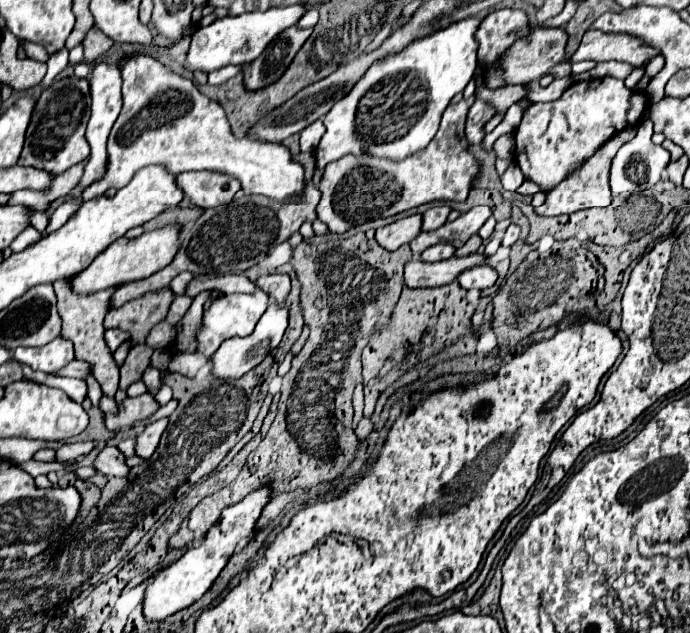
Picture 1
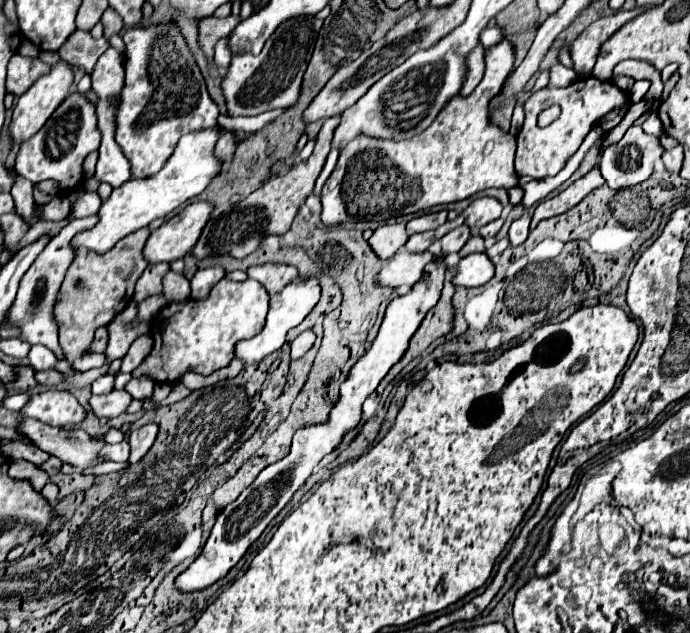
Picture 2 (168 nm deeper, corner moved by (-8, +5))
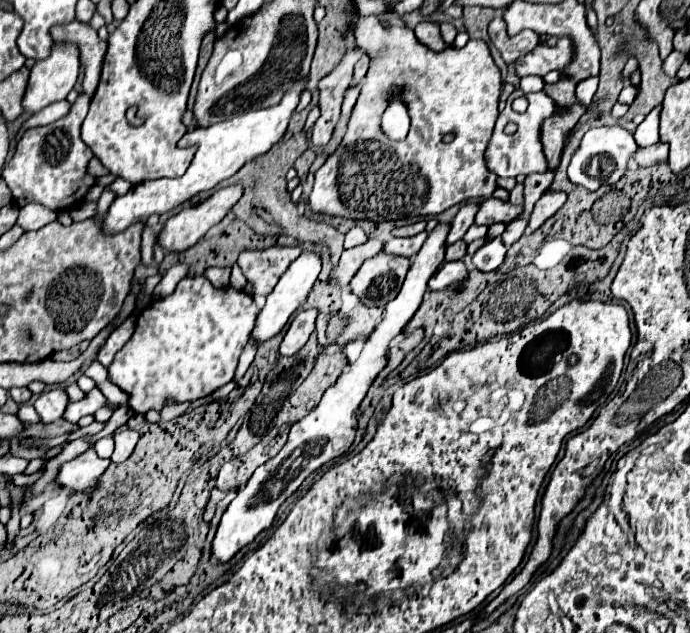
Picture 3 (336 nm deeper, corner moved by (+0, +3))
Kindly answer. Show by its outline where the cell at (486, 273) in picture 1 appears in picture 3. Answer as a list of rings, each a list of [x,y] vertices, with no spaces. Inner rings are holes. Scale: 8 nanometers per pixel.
[[[452,261],[452,263],[442,263],[440,269],[430,277],[428,281],[428,291],[438,291],[446,289],[454,283],[460,283],[466,279],[466,267],[462,261]]]

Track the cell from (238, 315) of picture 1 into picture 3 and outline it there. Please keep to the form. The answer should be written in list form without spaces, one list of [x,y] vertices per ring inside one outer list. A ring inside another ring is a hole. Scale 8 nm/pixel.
[[[184,277],[172,295],[154,299],[138,315],[134,335],[114,355],[114,361],[108,367],[108,381],[128,395],[128,407],[140,415],[146,415],[152,409],[162,411],[168,401],[184,403],[204,399],[234,379],[238,357],[250,339],[254,321],[256,305],[248,293],[234,287],[216,289],[206,277]]]

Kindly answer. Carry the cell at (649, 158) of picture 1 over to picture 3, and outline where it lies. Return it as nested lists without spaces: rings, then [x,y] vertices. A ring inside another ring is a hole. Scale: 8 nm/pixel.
[[[612,125],[612,127],[594,127],[590,131],[586,131],[586,135],[580,141],[578,151],[572,155],[572,161],[568,165],[568,179],[574,185],[582,185],[588,191],[596,191],[600,185],[612,185],[616,183],[624,171],[626,171],[626,163],[628,159],[634,157],[638,145],[632,137],[630,131],[626,131],[624,127]]]

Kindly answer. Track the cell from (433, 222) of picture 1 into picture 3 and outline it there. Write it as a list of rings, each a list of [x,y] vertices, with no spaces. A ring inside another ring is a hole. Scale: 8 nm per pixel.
[[[420,221],[420,223],[414,223],[414,225],[406,225],[406,227],[400,227],[400,229],[392,229],[392,235],[394,237],[414,237],[420,231],[424,231],[424,227],[426,227],[426,221]]]

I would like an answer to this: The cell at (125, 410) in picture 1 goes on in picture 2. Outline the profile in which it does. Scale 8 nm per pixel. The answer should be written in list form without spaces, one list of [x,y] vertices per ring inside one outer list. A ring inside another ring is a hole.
[[[116,389],[110,395],[92,395],[90,397],[92,411],[98,417],[108,417],[108,419],[122,415],[130,403],[132,403],[132,395],[128,391],[116,391]]]

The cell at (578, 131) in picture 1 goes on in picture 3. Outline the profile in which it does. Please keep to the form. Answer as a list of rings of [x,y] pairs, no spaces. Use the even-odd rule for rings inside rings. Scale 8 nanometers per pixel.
[[[516,89],[510,97],[508,97],[508,103],[506,103],[506,109],[498,115],[498,121],[496,121],[496,129],[490,137],[490,143],[488,143],[488,153],[484,153],[486,161],[488,161],[488,169],[492,169],[492,173],[496,173],[498,177],[516,177],[516,175],[528,175],[528,173],[544,173],[546,171],[546,159],[544,159],[544,153],[542,153],[542,143],[540,143],[540,125],[546,117],[550,117],[554,111],[556,111],[556,105],[554,101],[544,93],[544,91],[538,91],[538,93],[528,93],[526,99],[528,99],[528,109],[524,113],[516,113],[512,111],[512,101],[516,97],[520,97],[522,91]],[[508,121],[514,121],[518,125],[518,131],[514,135],[506,135],[502,129]]]

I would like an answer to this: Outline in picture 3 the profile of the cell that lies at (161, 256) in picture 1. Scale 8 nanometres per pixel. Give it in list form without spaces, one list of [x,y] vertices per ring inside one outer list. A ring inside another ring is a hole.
[[[228,185],[214,191],[206,201],[182,209],[170,217],[158,241],[164,251],[182,251],[196,245],[214,225],[218,225],[234,203],[242,197],[242,185]]]

